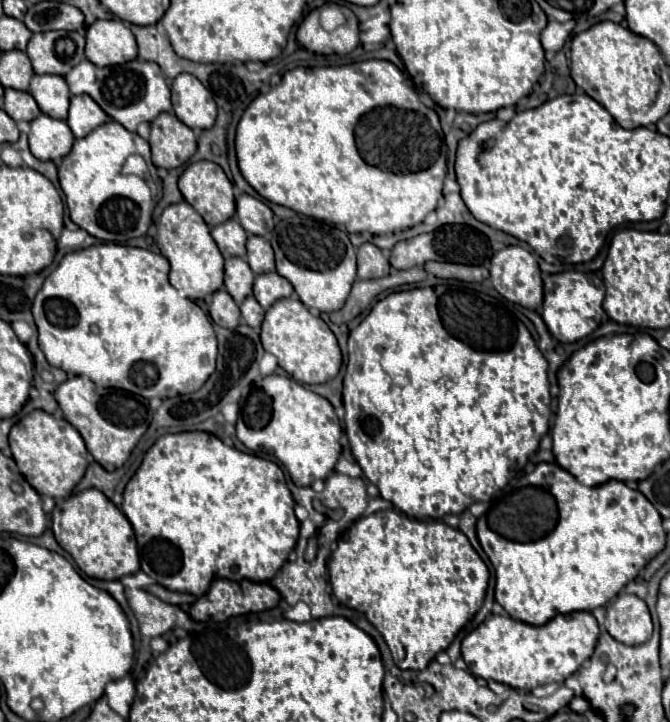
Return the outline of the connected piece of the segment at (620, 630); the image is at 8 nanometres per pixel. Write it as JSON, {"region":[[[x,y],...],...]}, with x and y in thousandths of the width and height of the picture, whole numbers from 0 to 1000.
{"region":[[[927,820],[906,839],[903,873],[930,892],[960,892],[975,878],[975,861],[966,837],[948,823]]]}

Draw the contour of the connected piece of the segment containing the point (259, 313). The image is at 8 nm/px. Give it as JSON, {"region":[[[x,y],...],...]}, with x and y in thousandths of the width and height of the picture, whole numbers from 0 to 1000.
{"region":[[[369,410],[366,418],[360,421],[360,438],[363,438],[363,443],[366,443],[375,454],[384,454],[384,452],[390,452],[390,446],[393,446],[396,429],[387,424],[387,418],[384,418],[378,410]]]}

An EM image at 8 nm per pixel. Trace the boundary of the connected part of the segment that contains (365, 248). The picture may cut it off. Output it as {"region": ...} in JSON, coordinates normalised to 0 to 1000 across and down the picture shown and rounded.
{"region":[[[542,338],[533,346],[533,380],[539,388],[545,385],[569,385],[584,377],[584,368],[572,349],[560,338]]]}

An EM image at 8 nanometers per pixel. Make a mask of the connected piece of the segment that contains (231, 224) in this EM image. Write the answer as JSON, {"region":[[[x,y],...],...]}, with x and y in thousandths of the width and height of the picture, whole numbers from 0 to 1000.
{"region":[[[351,302],[315,316],[315,327],[333,352],[366,357],[369,321],[360,316],[360,310]]]}

